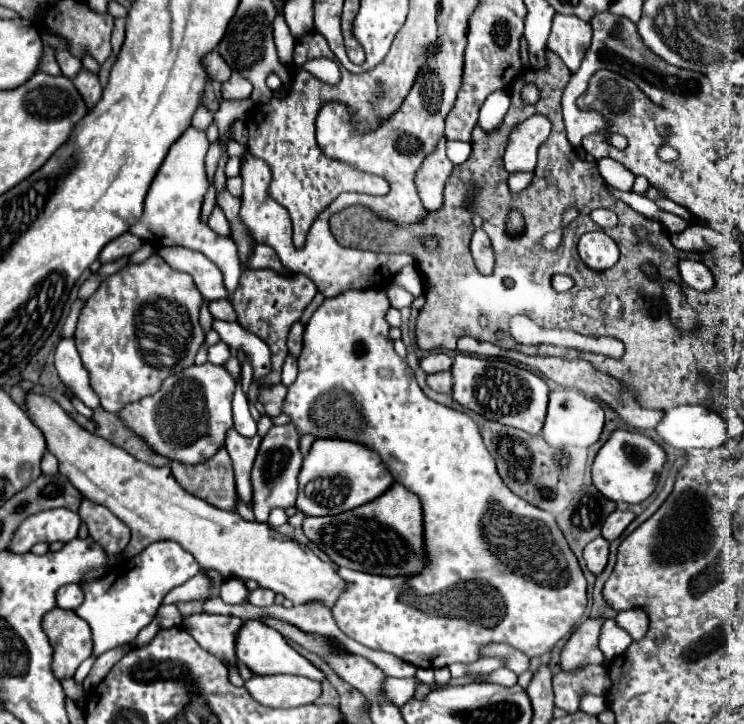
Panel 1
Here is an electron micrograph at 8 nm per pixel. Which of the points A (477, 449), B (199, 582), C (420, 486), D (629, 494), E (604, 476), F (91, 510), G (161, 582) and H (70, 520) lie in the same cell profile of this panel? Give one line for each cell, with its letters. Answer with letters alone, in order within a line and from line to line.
A C
B
D E
F
G
H

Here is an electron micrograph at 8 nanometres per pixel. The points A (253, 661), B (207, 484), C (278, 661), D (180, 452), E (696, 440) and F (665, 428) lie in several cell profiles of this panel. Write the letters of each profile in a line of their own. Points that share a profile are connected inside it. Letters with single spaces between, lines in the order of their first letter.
A C
B
D
E F

